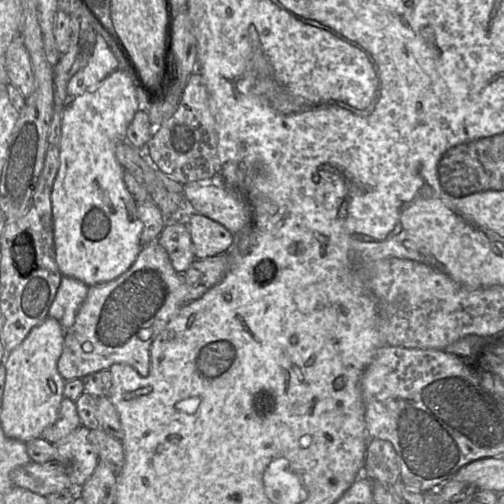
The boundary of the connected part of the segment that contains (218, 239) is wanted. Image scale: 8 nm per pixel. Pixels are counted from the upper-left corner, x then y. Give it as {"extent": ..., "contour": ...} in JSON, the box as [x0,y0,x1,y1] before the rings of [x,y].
{"extent":[185,213,235,259],"contour":[[[192,213],[185,222],[190,231],[195,259],[227,253],[235,243],[235,235],[228,229],[199,213]]]}

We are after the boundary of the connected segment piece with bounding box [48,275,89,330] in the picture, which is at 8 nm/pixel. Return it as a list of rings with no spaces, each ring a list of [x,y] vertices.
[[[62,275],[60,286],[50,306],[48,316],[58,320],[65,330],[70,328],[87,296],[88,288],[89,286],[80,280]]]

